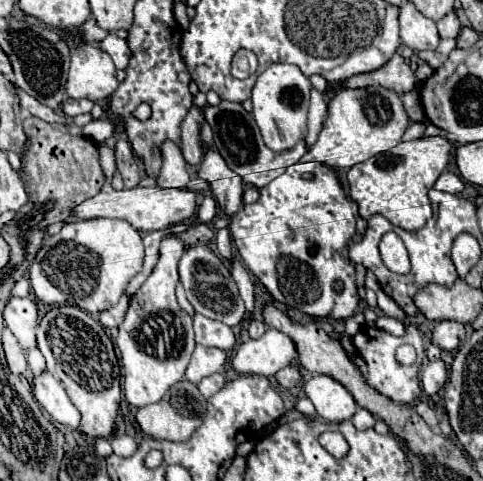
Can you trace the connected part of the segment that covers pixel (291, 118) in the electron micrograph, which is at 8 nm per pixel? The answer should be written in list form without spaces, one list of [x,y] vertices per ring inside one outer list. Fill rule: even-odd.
[[[273,63],[269,65],[253,87],[253,117],[261,129],[263,141],[273,151],[285,151],[297,145],[307,133],[307,109],[309,109],[309,79],[295,65]]]

